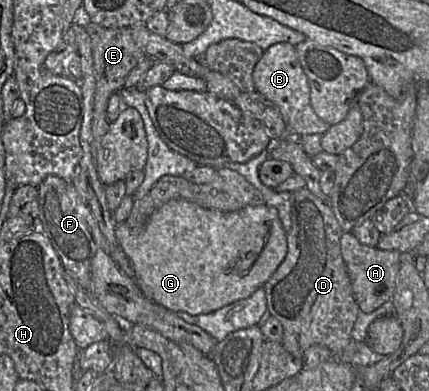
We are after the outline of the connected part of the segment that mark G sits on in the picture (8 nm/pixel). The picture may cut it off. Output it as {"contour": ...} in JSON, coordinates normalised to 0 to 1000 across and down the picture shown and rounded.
{"contour":[[[403,509],[380,522],[352,550],[338,583],[326,598],[308,598],[296,570],[284,568],[273,573],[268,583],[268,601],[275,627],[308,670],[315,696],[315,719],[329,737],[336,754],[361,777],[373,780],[406,801],[434,798],[443,806],[492,801],[555,767],[578,762],[601,737],[613,734],[613,729],[625,719],[664,662],[669,650],[669,598],[650,558],[648,540],[625,522],[573,527],[550,540],[527,542],[483,535],[427,509]]]}

